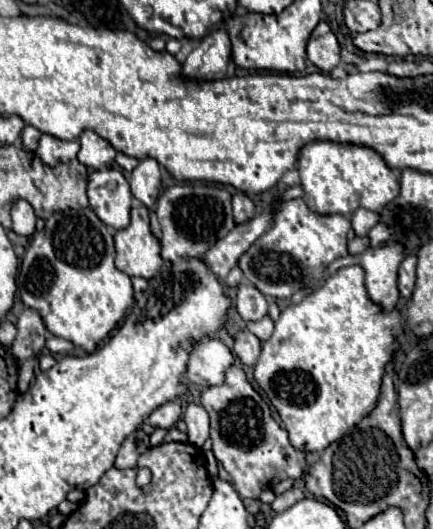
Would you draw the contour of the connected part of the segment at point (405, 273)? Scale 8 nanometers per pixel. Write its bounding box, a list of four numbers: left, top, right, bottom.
[399,254,417,300]

